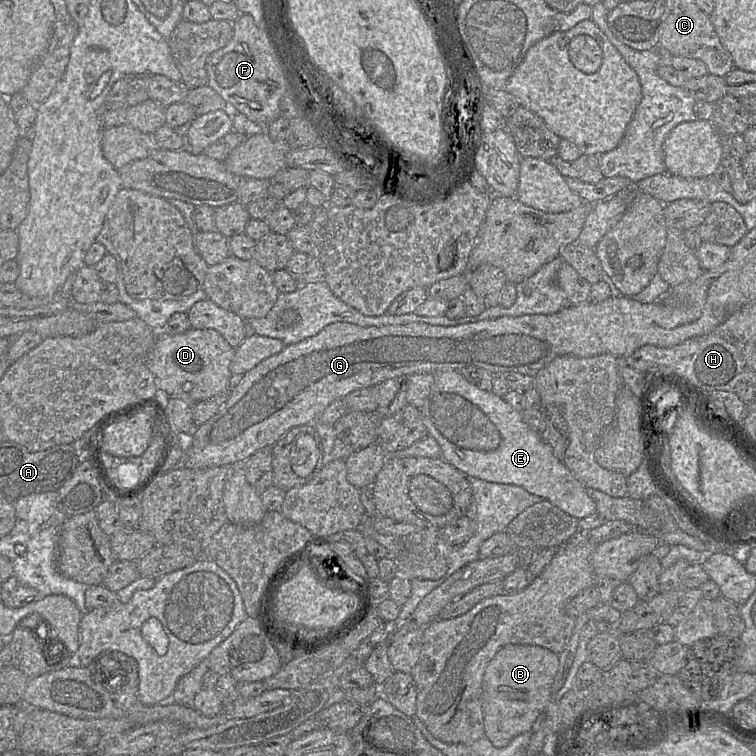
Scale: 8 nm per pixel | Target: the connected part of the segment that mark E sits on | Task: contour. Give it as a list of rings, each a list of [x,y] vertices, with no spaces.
[[[441,371],[434,374],[434,379],[429,396],[418,410],[429,436],[438,442],[446,462],[466,476],[520,486],[576,519],[583,519],[596,512],[596,504],[588,495],[586,487],[573,477],[563,461],[554,456],[551,446],[542,439],[540,433],[525,423],[521,412],[504,399],[470,384],[460,372]]]

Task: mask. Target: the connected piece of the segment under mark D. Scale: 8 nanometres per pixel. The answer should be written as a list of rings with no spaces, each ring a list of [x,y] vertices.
[[[190,328],[175,335],[159,331],[146,367],[153,374],[159,391],[171,398],[197,403],[231,390],[234,377],[230,364],[234,355],[235,348],[214,329]]]

